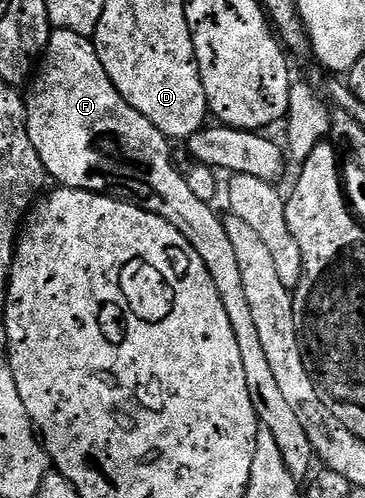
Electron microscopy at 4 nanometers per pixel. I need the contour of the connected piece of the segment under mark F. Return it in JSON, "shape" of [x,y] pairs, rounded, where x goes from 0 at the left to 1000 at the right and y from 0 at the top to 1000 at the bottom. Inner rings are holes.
{"shape":[[[156,56],[140,66],[74,177],[71,231],[82,285],[93,285],[93,301],[104,301],[104,317],[115,317],[123,347],[140,359],[145,353],[156,361],[156,371],[219,378],[227,386],[271,386],[277,394],[310,394],[315,402],[342,402],[411,430],[433,430],[433,438],[466,446],[477,462],[501,470],[510,486],[532,494],[542,518],[564,526],[564,542],[575,542],[575,558],[586,558],[597,598],[608,598],[608,614],[630,639],[641,679],[652,679],[652,705],[663,709],[663,737],[674,749],[674,777],[685,781],[685,807],[696,807],[704,845],[729,863],[740,863],[740,871],[751,871],[751,888],[762,888],[762,904],[773,908],[773,928],[784,928],[784,944],[795,944],[811,966],[830,966],[830,956],[852,944],[855,932],[860,934],[849,880],[838,880],[827,847],[816,847],[805,821],[784,809],[784,797],[767,789],[762,767],[751,767],[751,741],[718,703],[718,685],[685,624],[674,580],[663,574],[652,510],[641,510],[630,470],[619,470],[614,442],[592,436],[589,416],[553,406],[553,398],[540,398],[521,384],[512,351],[482,339],[482,329],[471,323],[474,291],[460,275],[430,261],[411,237],[378,229],[378,221],[367,221],[367,213],[356,213],[356,205],[345,205],[345,197],[323,189],[312,165],[301,165],[301,149],[290,149],[290,133],[279,133],[279,116],[268,116],[260,86],[238,72],[203,68],[203,60]]]}

